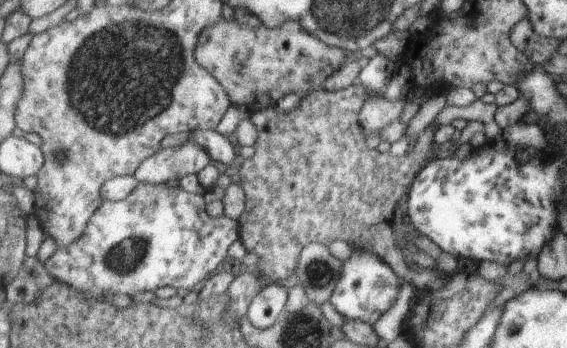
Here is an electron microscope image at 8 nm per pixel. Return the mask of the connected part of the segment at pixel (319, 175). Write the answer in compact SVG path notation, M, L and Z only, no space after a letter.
M358 81L358 83L353 84L351 87L338 90L337 92L329 92L328 90L321 89L313 90L309 95L304 96L300 102L300 106L288 113L279 113L279 111L276 111L274 108L263 108L259 112L251 113L251 119L259 130L259 139L254 145L254 156L241 161L242 179L240 183L246 193L246 210L238 221L240 222L241 240L244 243L244 247L247 249L247 252L255 253L259 257L258 265L254 269L257 271L258 275L264 278L264 281L266 281L266 279L268 283L285 281L289 275L293 275L293 272L297 269L300 255L303 249L305 249L305 246L309 245L309 243L315 241L327 245L337 239L353 245L353 249L363 248L364 250L371 250L379 254L388 264L391 264L391 267L399 276L403 275L403 277L409 279L409 281L413 281L413 279L417 277L417 273L415 273L416 268L408 258L407 252L397 246L395 231L393 231L393 219L395 219L395 209L397 203L399 203L399 199L405 195L407 187L412 185L418 172L430 161L432 152L435 150L435 144L429 143L429 137L427 137L427 141L425 141L425 139L419 141L419 147L417 147L415 153L408 153L404 156L393 156L389 155L388 152L379 153L375 148L369 149L369 147L367 147L367 133L364 127L360 125L360 119L358 118L358 113L362 110L367 95L368 89L364 87L363 83Z

